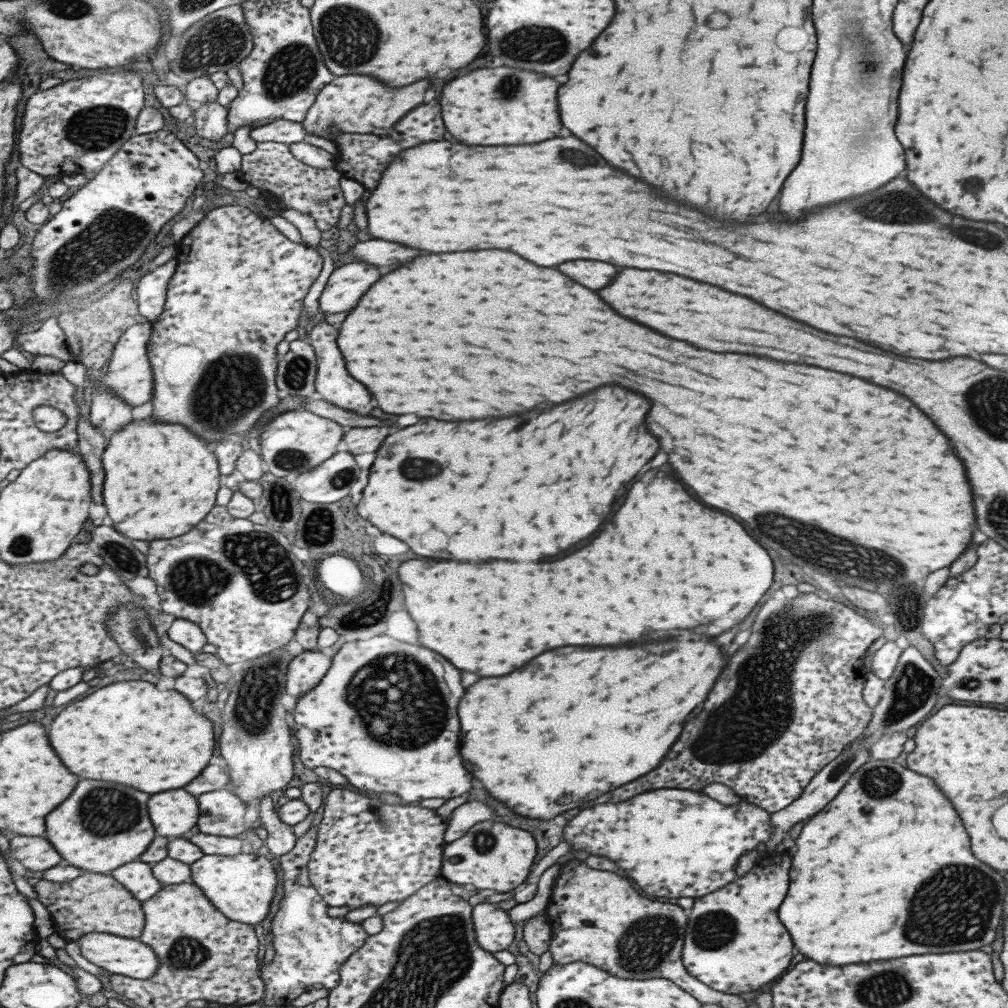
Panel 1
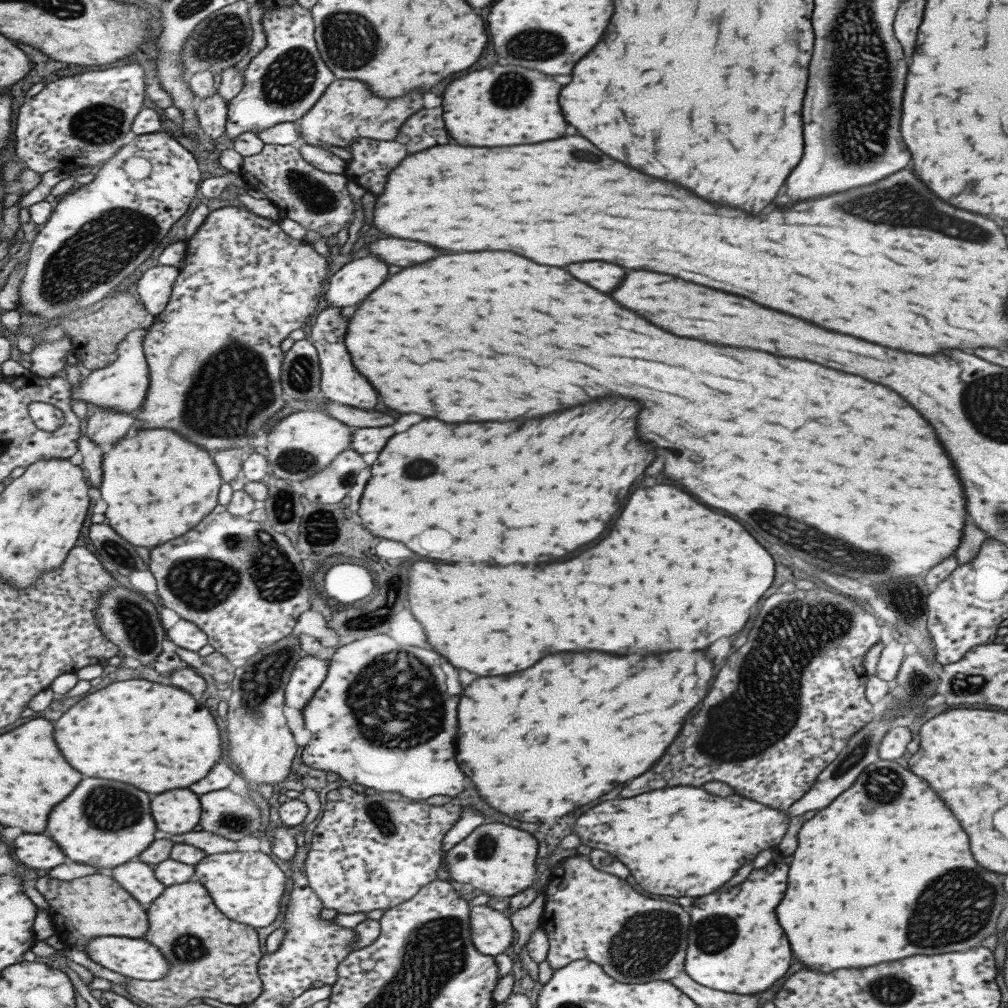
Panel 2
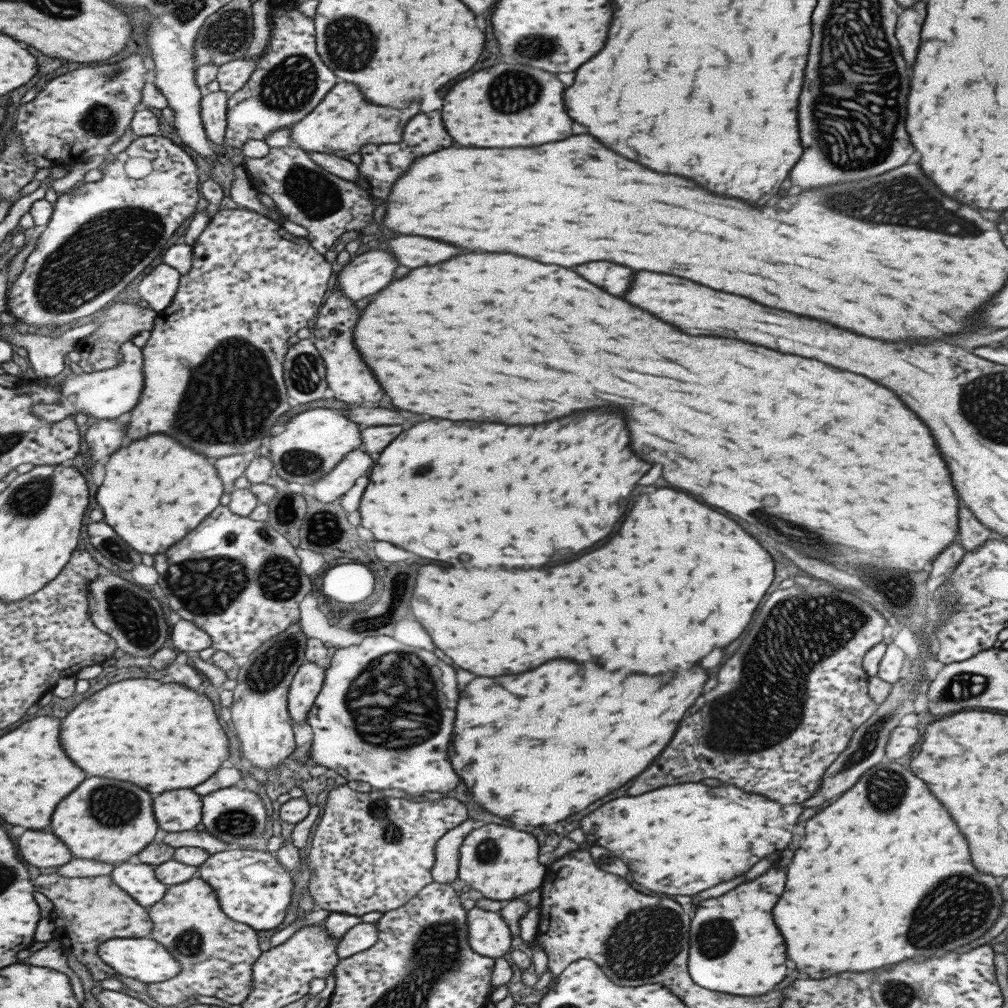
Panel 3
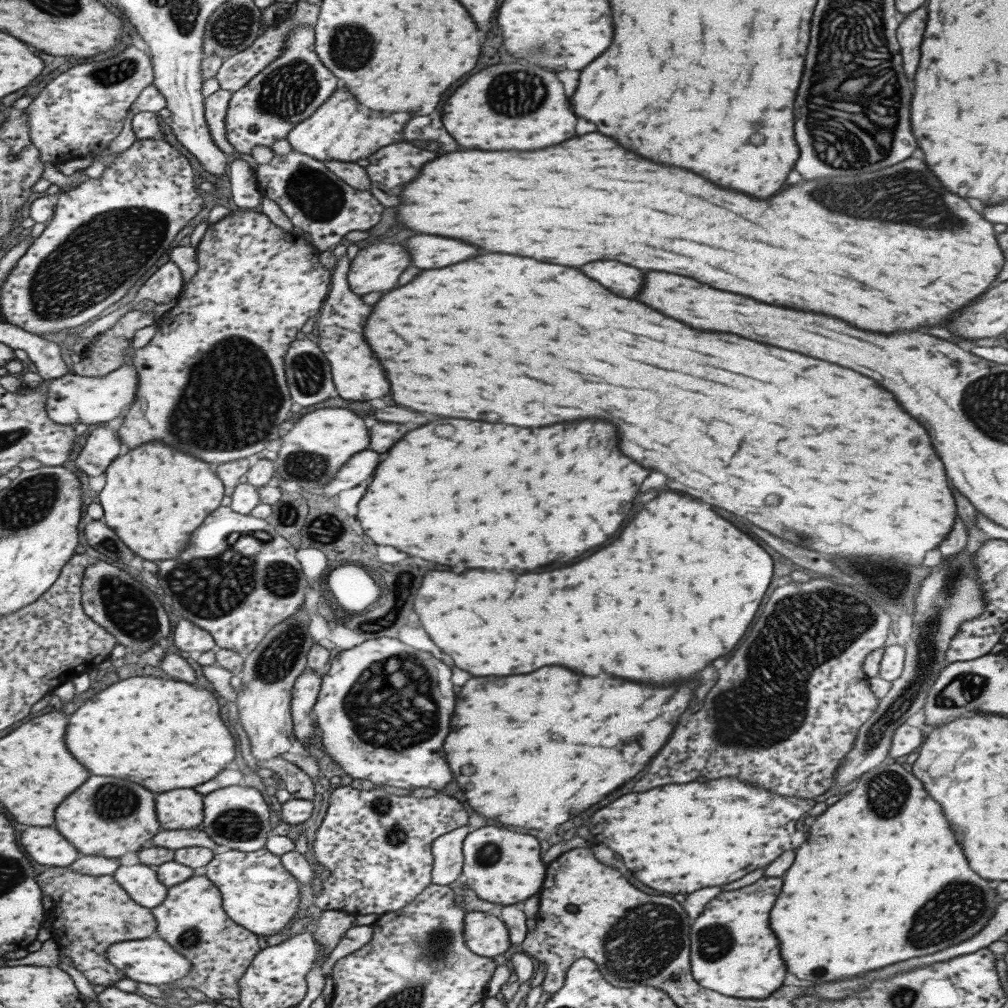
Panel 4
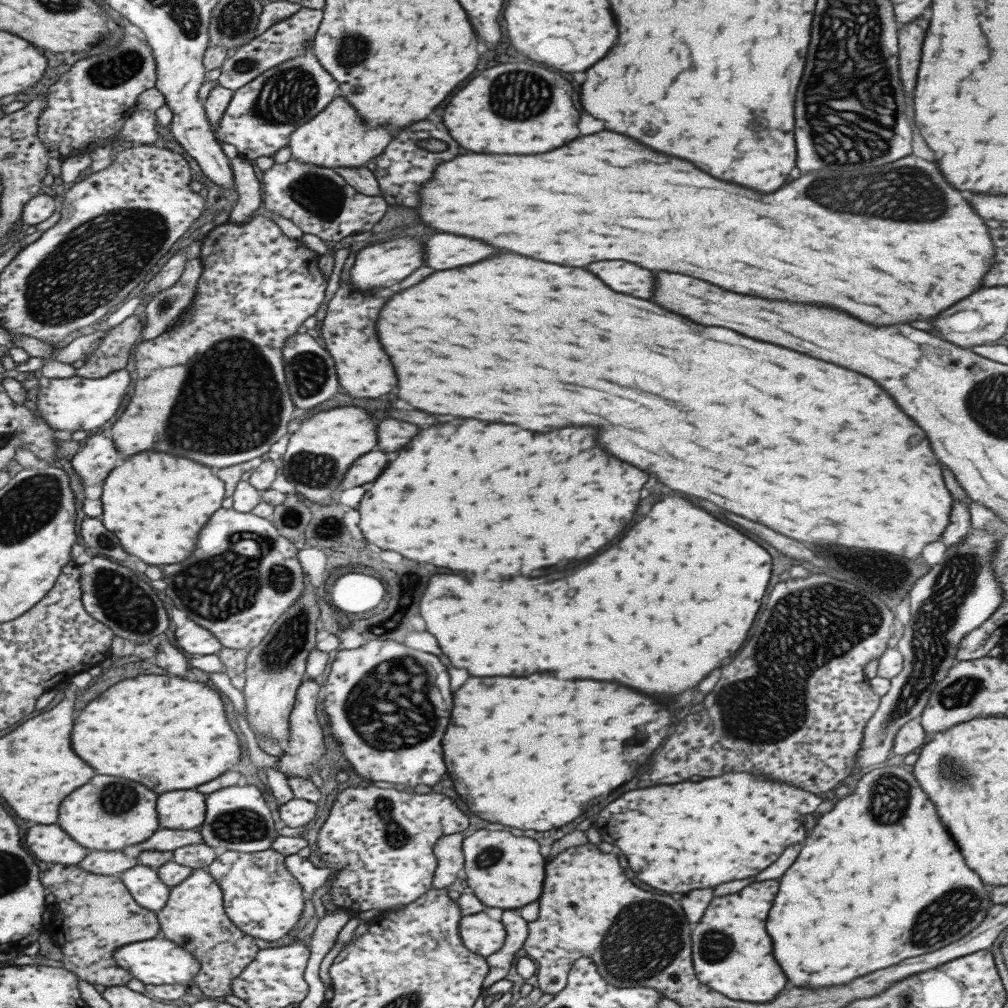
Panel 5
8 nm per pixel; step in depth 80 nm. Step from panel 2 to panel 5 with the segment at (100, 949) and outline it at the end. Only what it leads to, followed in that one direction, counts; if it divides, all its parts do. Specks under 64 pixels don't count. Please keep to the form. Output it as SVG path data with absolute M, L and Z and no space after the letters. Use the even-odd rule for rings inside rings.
M153 937L141 942L129 943L112 951L116 966L129 972L132 978L143 984L181 984L190 985L196 975L198 962L186 950L167 939Z

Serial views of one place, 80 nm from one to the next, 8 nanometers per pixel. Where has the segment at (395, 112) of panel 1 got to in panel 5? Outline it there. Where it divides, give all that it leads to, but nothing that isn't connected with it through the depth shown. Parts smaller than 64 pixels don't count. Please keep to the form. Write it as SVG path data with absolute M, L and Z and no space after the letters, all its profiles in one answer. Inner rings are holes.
M340 94L327 104L325 110L300 124L288 136L291 159L321 168L365 168L365 164L381 154L393 136L381 136L381 126L367 126L357 110Z

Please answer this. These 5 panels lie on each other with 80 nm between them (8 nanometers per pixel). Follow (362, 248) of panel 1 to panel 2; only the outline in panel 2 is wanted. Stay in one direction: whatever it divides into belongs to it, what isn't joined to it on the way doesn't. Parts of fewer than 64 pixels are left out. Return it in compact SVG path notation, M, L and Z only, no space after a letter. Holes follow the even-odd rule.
M383 238L367 244L367 252L383 260L385 264L393 266L413 266L425 260L431 260L439 256L441 252L437 248L431 248L421 242L409 242L409 240L397 240L397 238Z

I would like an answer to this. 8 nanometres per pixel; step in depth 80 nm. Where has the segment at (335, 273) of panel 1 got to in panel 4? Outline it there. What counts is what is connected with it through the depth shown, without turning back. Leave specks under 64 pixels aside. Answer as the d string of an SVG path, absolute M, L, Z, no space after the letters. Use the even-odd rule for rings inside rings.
M375 244L359 249L350 260L346 272L349 290L361 296L369 292L389 290L395 286L397 276L409 266L409 258L399 244Z

